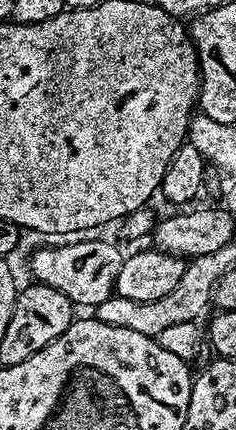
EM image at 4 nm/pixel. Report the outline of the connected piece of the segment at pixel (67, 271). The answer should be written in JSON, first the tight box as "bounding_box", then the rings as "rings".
{"bounding_box":[30,241,125,307],"rings":[[[76,241],[73,245],[60,245],[57,249],[37,248],[30,258],[32,273],[41,285],[50,285],[72,300],[73,306],[95,307],[114,295],[118,271],[125,254],[112,245],[100,241]]]}

